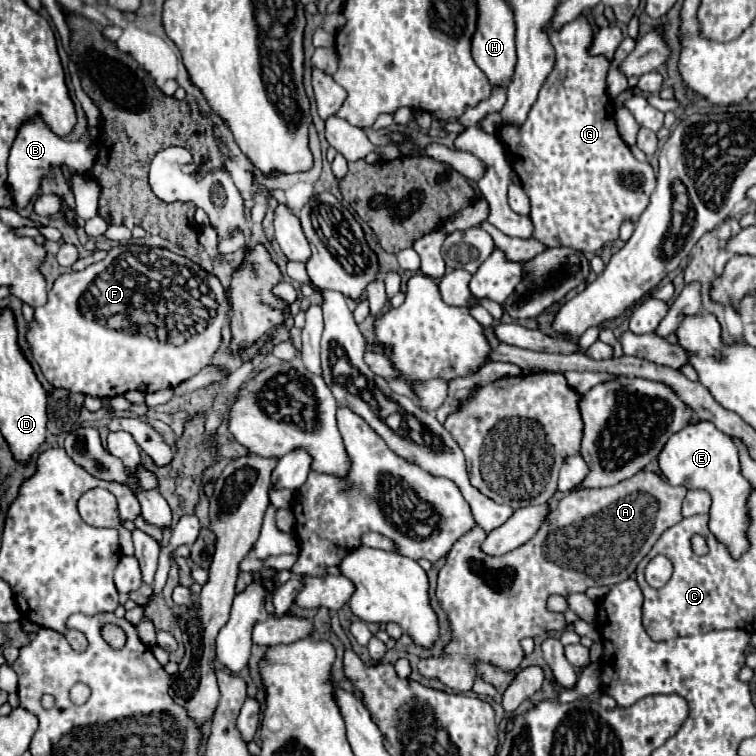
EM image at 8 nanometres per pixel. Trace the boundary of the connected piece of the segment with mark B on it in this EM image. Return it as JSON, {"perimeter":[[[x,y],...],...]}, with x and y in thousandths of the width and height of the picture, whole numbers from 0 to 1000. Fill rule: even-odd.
{"perimeter":[[[44,156],[44,159],[30,164],[30,169],[25,172],[25,177],[17,188],[12,214],[9,214],[9,228],[12,228],[12,246],[9,249],[12,249],[20,270],[25,275],[30,275],[33,270],[38,270],[49,259],[54,238],[67,230],[70,220],[86,217],[97,230],[112,230],[123,220],[126,206],[128,206],[128,198],[123,196],[120,188],[112,188],[112,185],[86,188],[78,180],[73,180],[57,164],[54,156]]]}

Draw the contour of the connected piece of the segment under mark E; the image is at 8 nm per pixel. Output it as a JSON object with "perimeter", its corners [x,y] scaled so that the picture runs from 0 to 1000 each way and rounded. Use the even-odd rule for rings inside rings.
{"perimeter":[[[927,556],[925,561],[906,563],[880,587],[877,598],[872,601],[872,619],[888,643],[927,646],[938,651],[943,661],[938,675],[938,701],[954,720],[959,720],[967,738],[980,738],[980,733],[991,728],[988,659],[996,646],[980,627],[978,603],[967,579],[933,556]]]}

